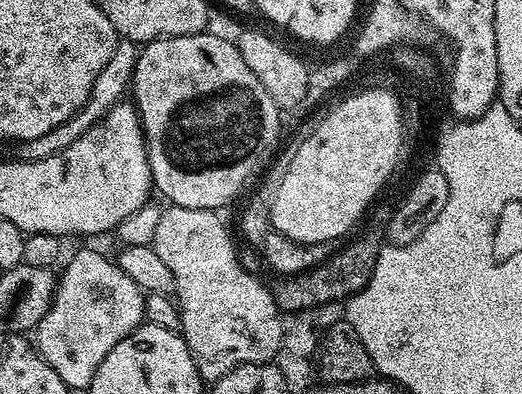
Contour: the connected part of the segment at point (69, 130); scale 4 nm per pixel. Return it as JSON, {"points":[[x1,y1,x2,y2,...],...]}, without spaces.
{"points":[[124,38,118,39,111,58,107,58,107,66,103,66,103,70,99,70,99,78,95,78,95,86,91,86,91,94,84,106,74,116,67,118,67,122,59,122,59,126,55,126,55,130,47,130,47,134,43,134,39,138,20,141,16,145,16,159,35,162,39,158,51,158,51,154,65,152,67,146,71,146,71,142,75,142,75,138,83,138,83,134,87,134,87,130,91,130,91,126,100,124,101,119,108,112,112,112,115,105,126,99,133,83,138,51,138,45,133,41]]}

